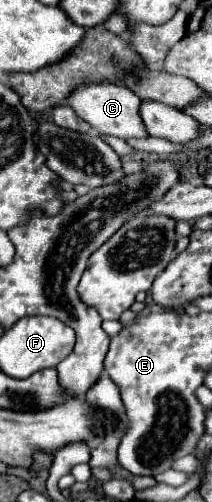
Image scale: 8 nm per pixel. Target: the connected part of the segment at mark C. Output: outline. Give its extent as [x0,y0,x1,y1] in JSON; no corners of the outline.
[66,82,148,140]

